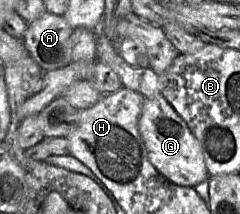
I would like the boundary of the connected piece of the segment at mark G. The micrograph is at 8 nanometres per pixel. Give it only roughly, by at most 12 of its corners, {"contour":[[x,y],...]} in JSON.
{"contour":[[162,95],[138,129],[150,163],[172,183],[210,177],[198,140]]}

